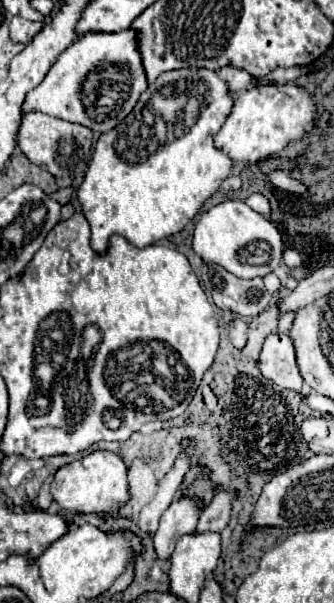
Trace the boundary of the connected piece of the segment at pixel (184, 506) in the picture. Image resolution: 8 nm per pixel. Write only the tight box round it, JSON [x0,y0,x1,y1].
[154,496,200,558]

